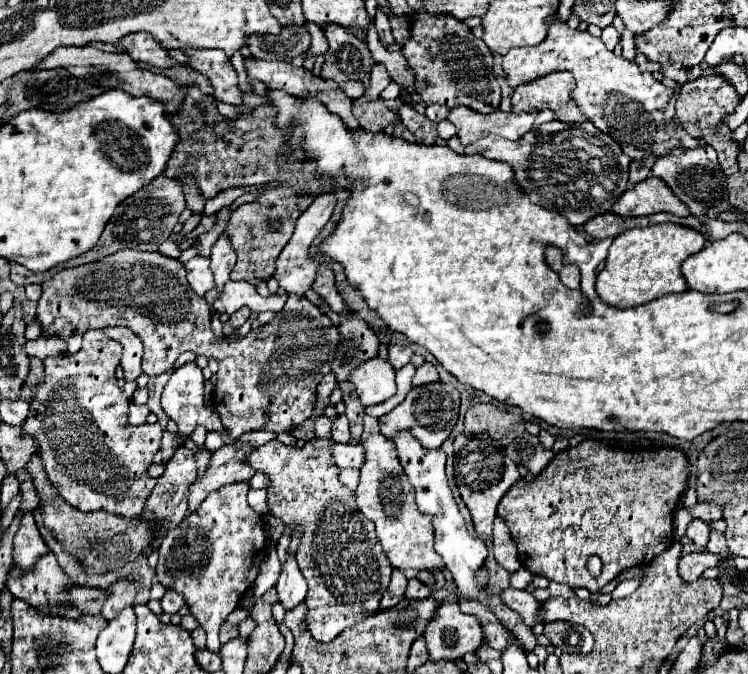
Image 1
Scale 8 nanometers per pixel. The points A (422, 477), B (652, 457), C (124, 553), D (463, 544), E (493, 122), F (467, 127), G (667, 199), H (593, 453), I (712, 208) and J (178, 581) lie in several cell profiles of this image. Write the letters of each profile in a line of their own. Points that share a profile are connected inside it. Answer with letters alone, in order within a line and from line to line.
A D
B H
C
E F
G
I
J

